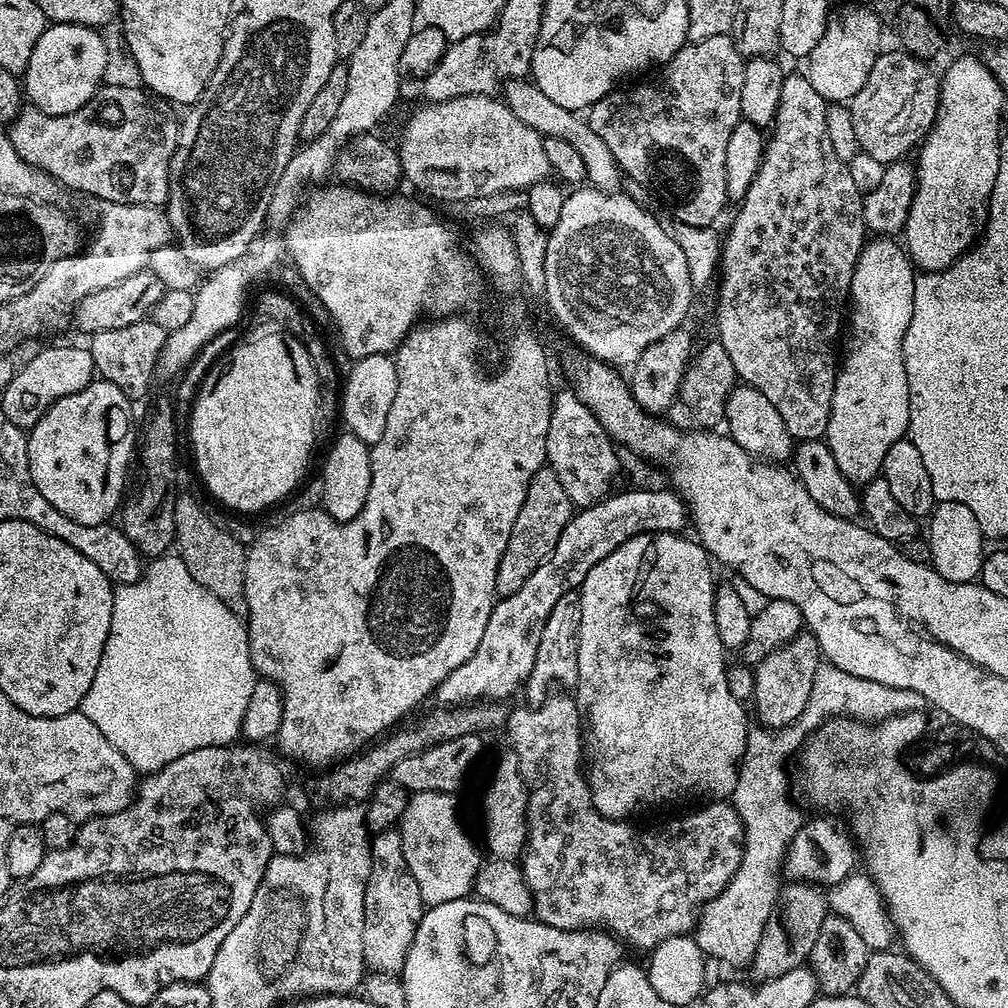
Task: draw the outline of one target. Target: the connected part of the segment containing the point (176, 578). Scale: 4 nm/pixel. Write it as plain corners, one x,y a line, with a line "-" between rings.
165,554
163,556
157,556
151,561
152,564
143,569
140,579
135,580
133,584
119,585
112,593
112,615
108,617
110,622
110,634
106,638
106,646
102,650
102,658
98,662
98,670
94,674
94,682
90,682
90,690
86,694
84,703
82,705
82,711
86,718
90,718
90,722
94,722
94,726
98,726
98,730
102,730
102,738
106,738
106,742
110,742
110,746
114,746
114,750
121,752
126,759
136,769
137,773
147,774
149,772
156,772
162,766
166,766
170,762
174,762
174,758
182,758
182,754
190,754
194,750
202,750
206,746
218,746
223,748
231,745
233,741
240,736
240,727
242,726
242,718
246,714
246,706
250,706
250,698
254,694
254,686
258,679
254,666
252,665
252,659
250,658
250,646
248,645
248,630
243,619
240,620
237,613
226,602
222,602
210,592
206,590
206,586
202,586
202,582
194,582
194,574
190,574
190,570
186,570
186,562
178,554

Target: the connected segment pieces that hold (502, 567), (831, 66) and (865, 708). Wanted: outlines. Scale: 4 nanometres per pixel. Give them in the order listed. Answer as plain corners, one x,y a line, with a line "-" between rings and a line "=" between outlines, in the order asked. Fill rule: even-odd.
542,467
530,478
530,486
526,490
526,502
522,502
522,510
518,510
518,518
514,518
514,526
510,530
510,542
506,542
506,550
498,562
496,571
496,595
497,597
514,594
514,590
520,589
546,562
546,558
554,550
562,530
574,515
574,505
562,490
562,482
558,482
558,474
550,467
=
863,3
833,9
829,15
826,32
807,57
806,75
814,90
830,104
844,104
865,85
870,70
880,53
880,28
882,22
874,11
=
824,662
817,667
814,674
814,686
808,699
808,705
812,711
808,717
803,719
802,724
805,724
808,730
815,729
825,719
825,716
840,714
836,712
849,712
852,715
849,717
852,718
887,718
920,710
916,708
925,707
925,704
922,694
918,694
914,690
882,686
878,682
870,682
858,678
854,674
846,674
835,668
833,664

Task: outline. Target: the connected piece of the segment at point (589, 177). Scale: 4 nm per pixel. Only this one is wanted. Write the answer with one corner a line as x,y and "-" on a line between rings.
513,78
507,81
502,88
502,99
514,114
514,118
518,118
518,122
526,122
526,126
540,133
541,137
570,142
570,146
574,146
574,150
582,154
582,162
586,162
586,180
591,187
601,191
611,191
621,187
622,173
616,165
614,154
610,154
606,142
602,142
598,134
594,134
587,119
558,106
556,102
550,102
550,98
546,98
546,94
542,94
542,90
538,90
538,86
528,78

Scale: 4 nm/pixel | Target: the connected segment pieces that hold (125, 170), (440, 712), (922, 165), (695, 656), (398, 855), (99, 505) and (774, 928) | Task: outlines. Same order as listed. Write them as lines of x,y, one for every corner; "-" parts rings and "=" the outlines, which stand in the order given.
110,84
101,87
94,99
86,102
86,106
70,114
51,116
31,106
21,107
7,129
10,142
21,158
33,168
40,168
53,181
60,183
61,180
66,187
76,192
96,196
97,201
163,205
168,198
170,162
176,149
176,140
180,137
177,117
167,116
159,108
161,105
143,87
119,88
116,84
=
436,706
433,712
428,712
420,720
416,729
408,728
405,732
396,730
387,738
381,739
375,746
343,761
327,770
312,784
312,796
320,806
342,805
347,802
368,802
373,799
377,784
391,773
397,760
424,748
432,748
442,742
450,742
459,736
484,734
487,728
503,729
508,722
509,709
482,708
486,706
=
979,55
960,56
948,69
945,70
944,76
939,77
940,98
936,110
936,118
932,121
932,127
928,129
914,159
914,191
908,201
908,213
902,233
902,244
908,254
908,259
912,261
917,269
925,272
940,272
943,268
948,268
954,261
960,259
965,252
969,251
977,243
978,237
983,233
988,223
988,200
992,197
994,190
994,178
998,178
998,162
1000,161
1000,119
1004,116
1004,96
1006,89
1000,85
998,78
992,76
992,71
984,64
=
642,532
638,536
631,536
626,543
618,546
618,550
614,550
614,554
610,554
606,558
602,558
602,562
598,562
598,566
594,566
594,570
590,570
586,574
582,587
579,589
578,595
582,602
582,622
580,623
580,641
578,642
578,678
574,685
574,699
576,706
582,717
583,727
586,729
586,756
592,761
586,764
586,779
588,787
592,790
592,801
597,810
604,816
608,816
611,820
628,820
632,818
635,812
644,812
647,808
656,808
659,804
672,804
675,800
700,800
696,802
724,802
735,793
737,784
741,783
738,765
744,758
744,747
748,744
748,734
750,725
748,725
748,716
744,713
744,708
740,705
738,697
732,693
732,688
728,685
728,668
724,665
724,655
726,649
723,642
719,640
718,629
715,626
715,592
717,585
712,582
712,568
710,563
710,554
705,550
704,545
695,539
687,540
684,534
674,532
=
387,830
372,836
372,869
364,891
364,962
373,973
396,976
403,973
406,954
424,917
426,905
418,894
418,882
406,866
399,831
=
96,378
78,390
78,394
70,394
54,402
54,406
50,406
44,417
30,429
27,433
28,465
31,466
32,480
42,498
46,498
54,510
62,510
66,518
74,518
74,522
82,526
106,524
117,515
125,499
124,483
128,480
128,467
132,460
134,464
134,453
138,448
138,428
132,425
132,408
133,401
122,394
118,386
109,380
=
788,882
778,892
779,900
773,908
770,918
764,924
764,930
760,936
760,945
756,955
750,961
750,969
757,977
757,981
773,980
782,974
801,967
811,957
814,950
814,942
818,942
818,934
824,925
824,917
829,915
828,901
825,893
812,882

